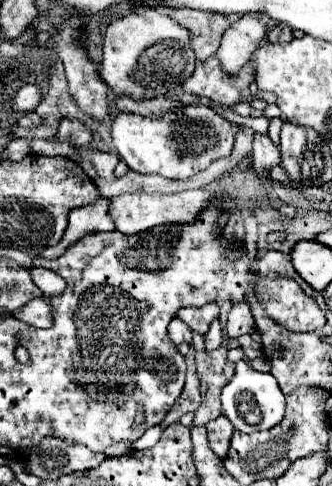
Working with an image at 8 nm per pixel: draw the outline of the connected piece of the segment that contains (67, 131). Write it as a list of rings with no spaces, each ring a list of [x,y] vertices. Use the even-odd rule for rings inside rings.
[[[63,117],[59,123],[59,129],[61,129],[61,141],[65,141],[65,143],[85,147],[91,141],[91,131],[77,119]]]

